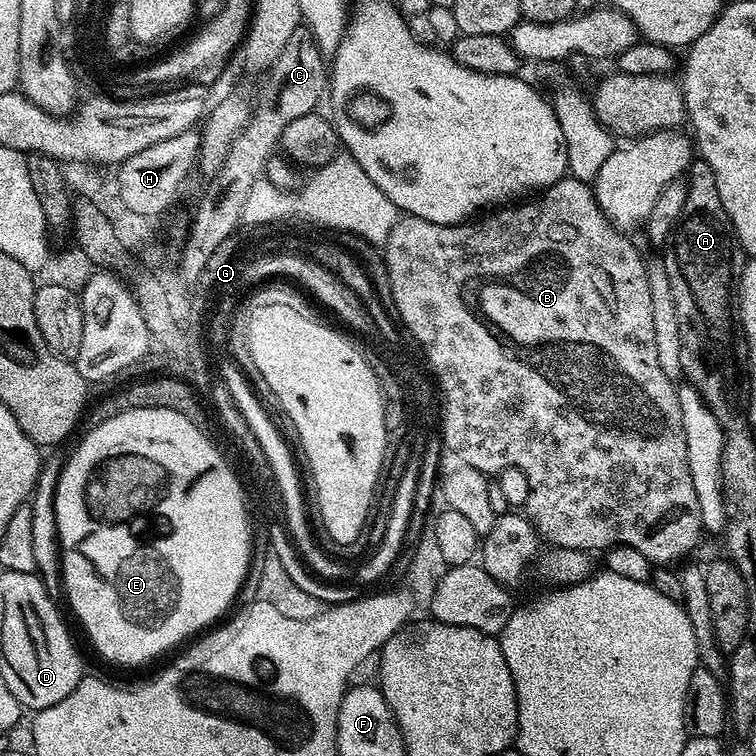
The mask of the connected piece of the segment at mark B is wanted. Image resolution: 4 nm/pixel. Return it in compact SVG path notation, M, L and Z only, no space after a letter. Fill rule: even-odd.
M563 178L543 189L542 196L544 200L536 200L533 204L520 202L515 206L504 206L463 224L435 224L417 216L401 215L382 245L384 265L390 274L390 290L394 294L395 315L400 316L407 331L416 332L423 344L428 344L428 352L432 352L432 360L436 360L436 368L440 368L440 380L444 380L444 392L448 392L448 415L442 419L443 447L447 451L449 448L459 463L474 466L485 474L499 474L507 468L522 470L530 482L526 515L549 545L592 552L596 548L609 550L625 544L644 554L652 566L675 565L675 560L695 553L696 543L702 539L702 525L698 496L694 494L694 482L690 478L680 393L658 363L649 273L644 270L644 260L639 250L627 240L628 236L605 218L587 183ZM484 302L506 302L510 336L508 332L498 332L498 336L506 336L506 342L500 344L506 346L508 354L490 340L492 326L490 336L484 332L484 326L480 328L484 322Z

